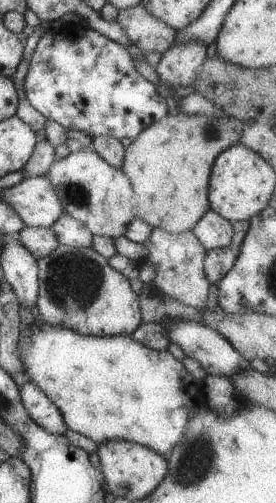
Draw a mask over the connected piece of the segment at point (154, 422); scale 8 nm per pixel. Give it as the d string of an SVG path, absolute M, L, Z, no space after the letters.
M42 321L32 325L30 336L19 336L17 348L23 368L25 369L25 373L28 375L30 382L35 386L38 386L38 388L50 398L50 401L58 408L58 410L60 410L66 427L81 434L83 438L92 439L96 445L103 444L107 441L128 440L129 442L143 445L144 447L150 448L156 453L165 456L172 450L172 448L174 448L174 446L176 446L176 444L178 444L178 442L181 442L191 416L196 412L199 412L201 407L208 406L204 383L201 380L194 379L183 366L183 362L176 360L169 351L158 351L147 348L145 345L135 342L128 336L84 335L83 333L75 332L67 327L52 325Z

